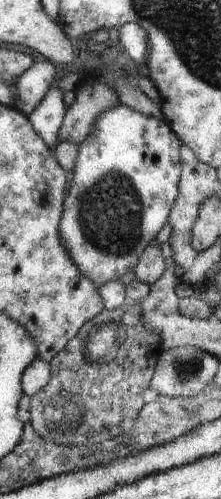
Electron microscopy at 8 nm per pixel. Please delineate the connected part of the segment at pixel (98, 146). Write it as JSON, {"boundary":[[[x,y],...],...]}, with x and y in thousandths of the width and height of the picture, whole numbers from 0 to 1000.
{"boundary":[[[538,206],[471,220],[416,248],[407,269],[353,291],[326,367],[290,397],[267,467],[308,513],[439,575],[480,565],[543,563],[543,555],[606,541],[633,509],[697,487],[715,465],[751,453],[819,355],[810,297],[819,285],[738,238],[697,236]]]}

